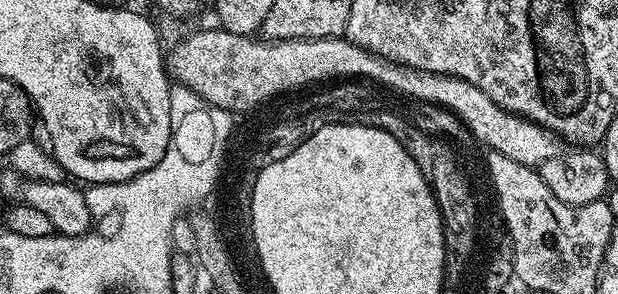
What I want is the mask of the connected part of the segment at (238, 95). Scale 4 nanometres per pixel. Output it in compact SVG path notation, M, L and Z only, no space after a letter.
M214 29L215 31L197 31L193 35L189 36L188 39L183 39L179 44L176 45L175 48L170 48L169 54L165 59L165 66L169 72L170 78L174 80L176 84L179 84L183 87L187 87L192 91L193 95L199 95L201 98L205 100L205 102L219 107L221 110L225 110L230 113L237 113L237 111L247 111L252 107L252 109L258 108L262 104L266 104L268 101L271 101L274 95L279 95L282 91L291 91L294 87L307 87L310 83L319 83L322 79L335 79L331 81L347 81L350 75L356 75L359 79L372 79L375 83L380 83L381 86L387 87L383 89L390 89L392 92L398 93L400 96L421 101L425 101L426 103L432 103L433 105L437 105L438 107L442 107L444 110L451 112L467 127L468 133L470 133L474 139L476 144L484 143L485 146L491 147L490 149L494 154L504 155L505 157L509 157L513 161L517 161L521 165L525 165L526 167L534 167L538 168L540 163L544 163L545 161L549 161L555 155L560 154L561 147L557 142L556 136L552 135L551 132L544 129L541 125L537 125L536 123L531 123L527 119L522 119L520 115L514 115L513 113L509 113L505 109L501 109L499 105L497 105L491 97L486 96L485 93L481 93L481 89L477 89L475 85L469 85L467 81L461 81L459 77L449 77L448 75L437 75L435 73L429 73L428 71L414 71L411 67L400 67L398 63L391 63L387 59L382 59L380 55L374 55L373 53L369 53L365 49L361 49L357 45L353 45L350 41L348 41L345 37L336 37L334 39L276 39L274 41L264 41L259 37L252 37L250 35L238 35L237 33L229 33L228 31L222 29Z

